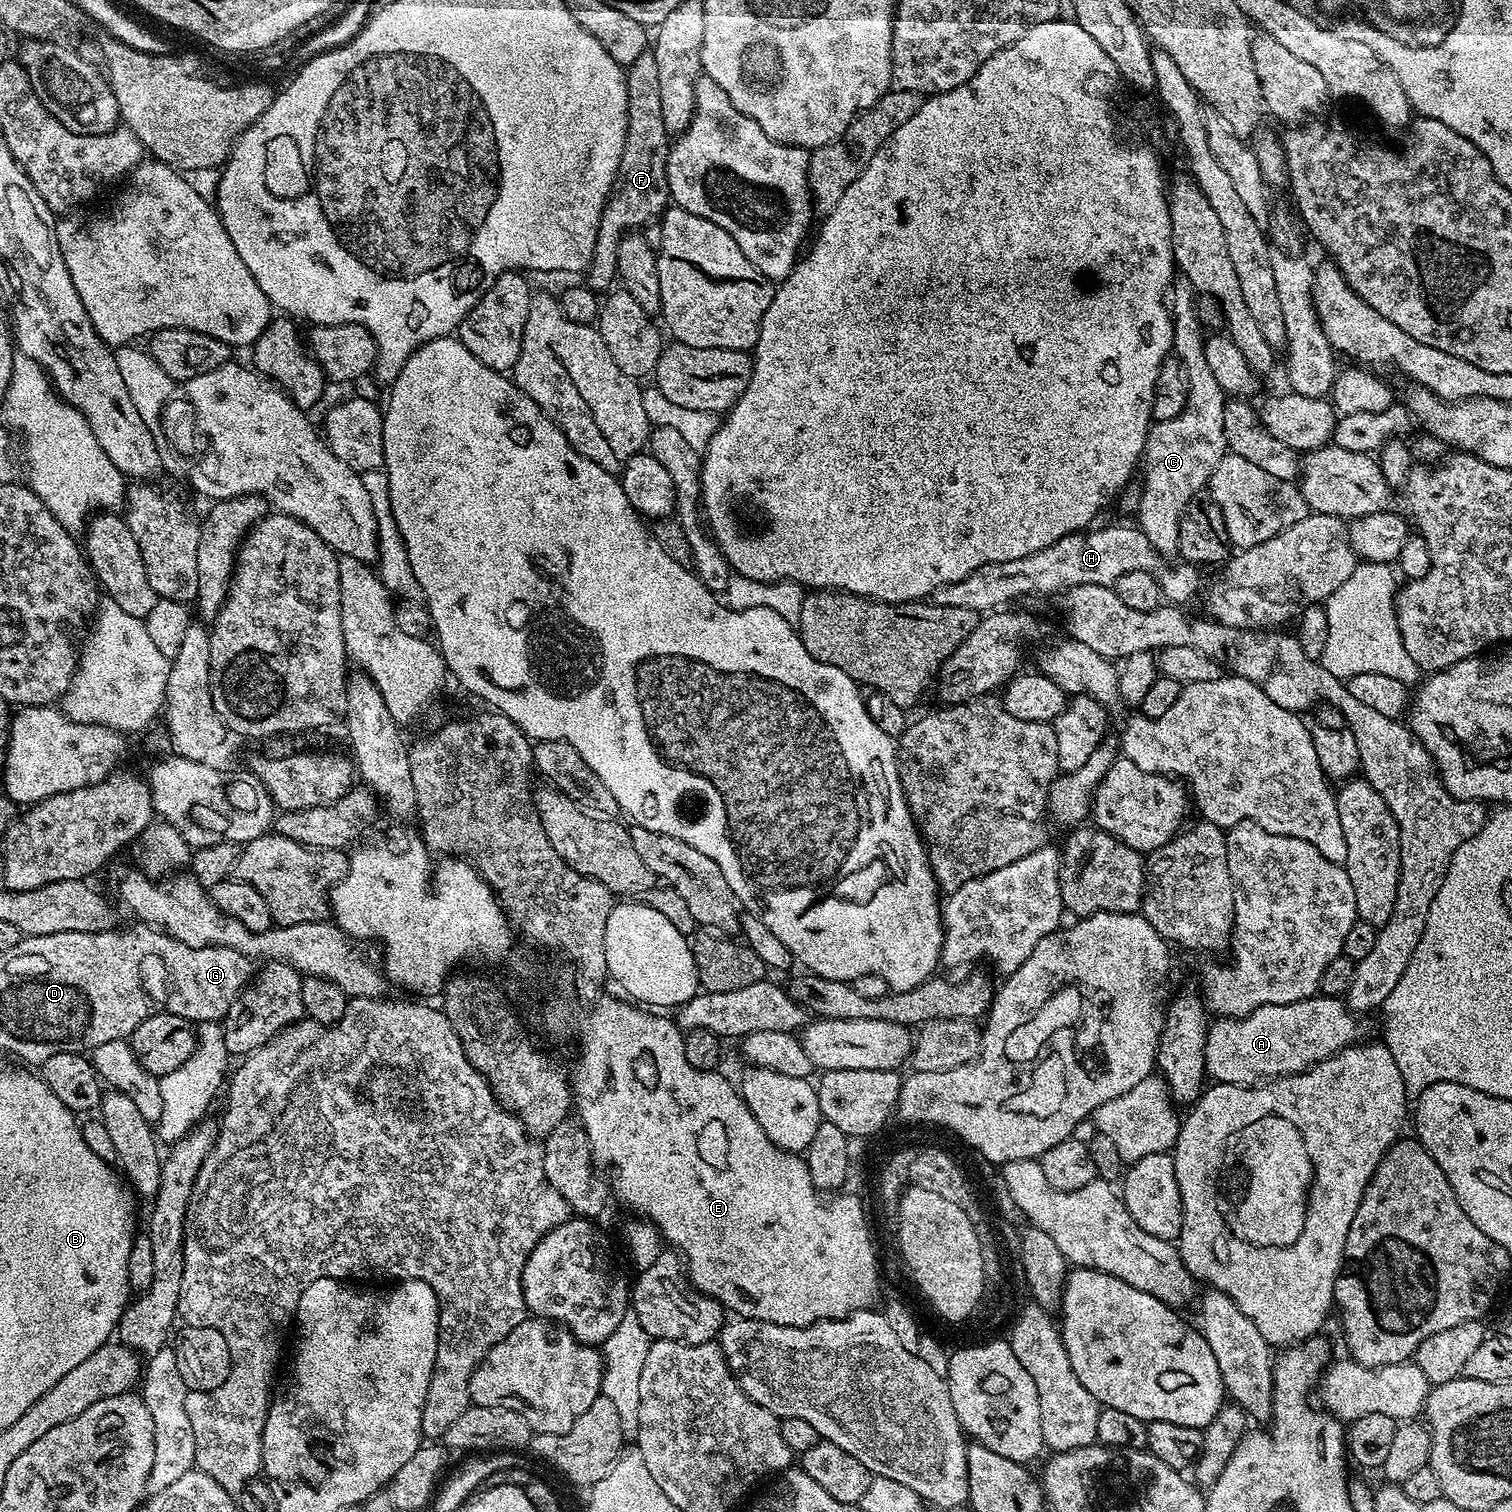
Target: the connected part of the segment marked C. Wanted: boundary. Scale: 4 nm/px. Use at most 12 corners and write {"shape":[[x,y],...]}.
{"shape":[[1192,283],[1170,289],[1178,418],[1149,427],[1138,527],[1179,553],[1182,514],[1228,452]]}

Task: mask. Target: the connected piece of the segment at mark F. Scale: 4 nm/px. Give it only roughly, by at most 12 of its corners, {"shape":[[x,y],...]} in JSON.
{"shape":[[651,51],[627,65],[628,121],[586,269],[617,279],[622,237],[664,215],[670,133]]}

